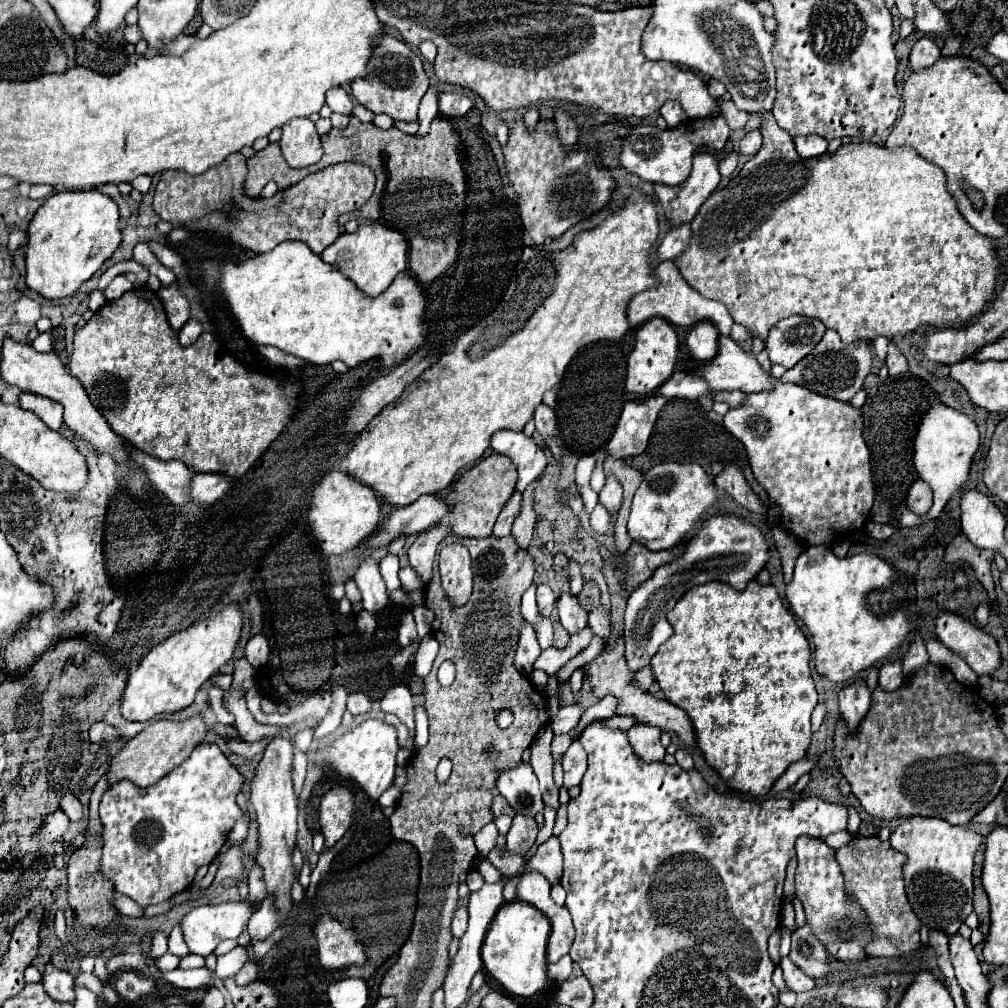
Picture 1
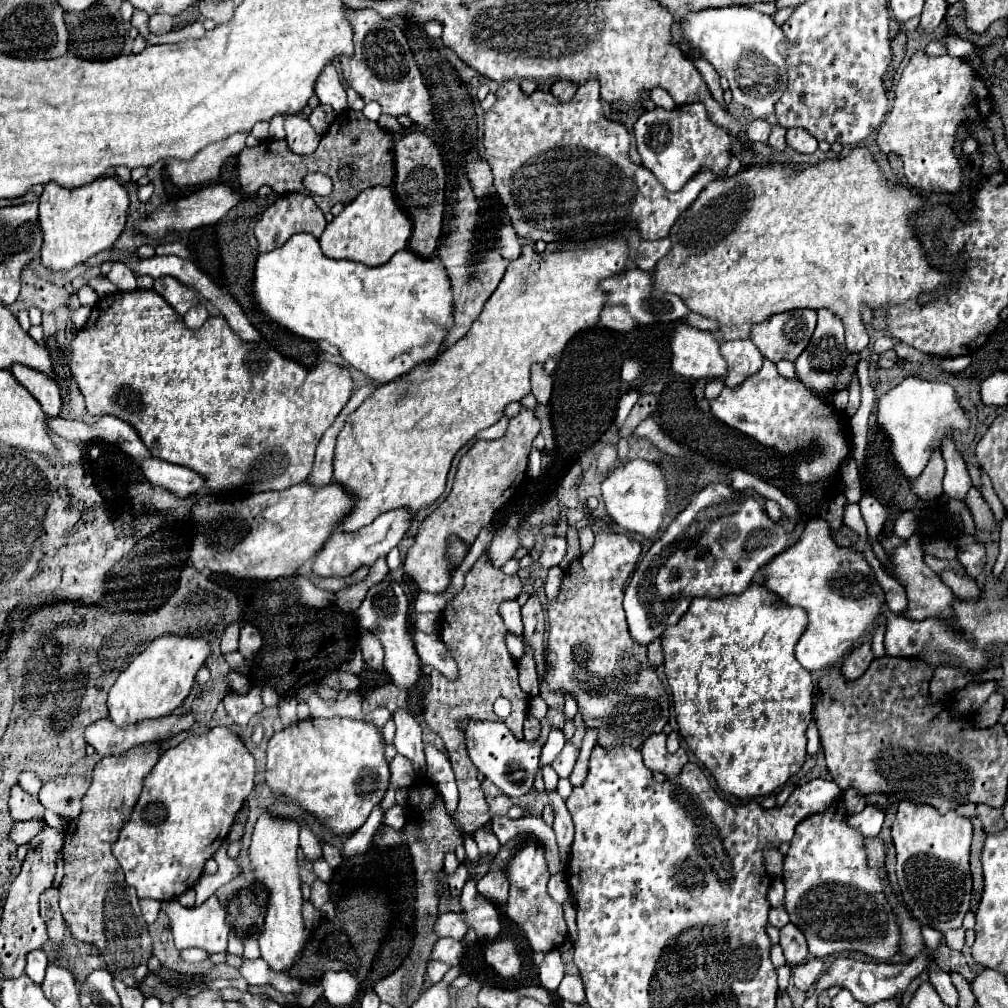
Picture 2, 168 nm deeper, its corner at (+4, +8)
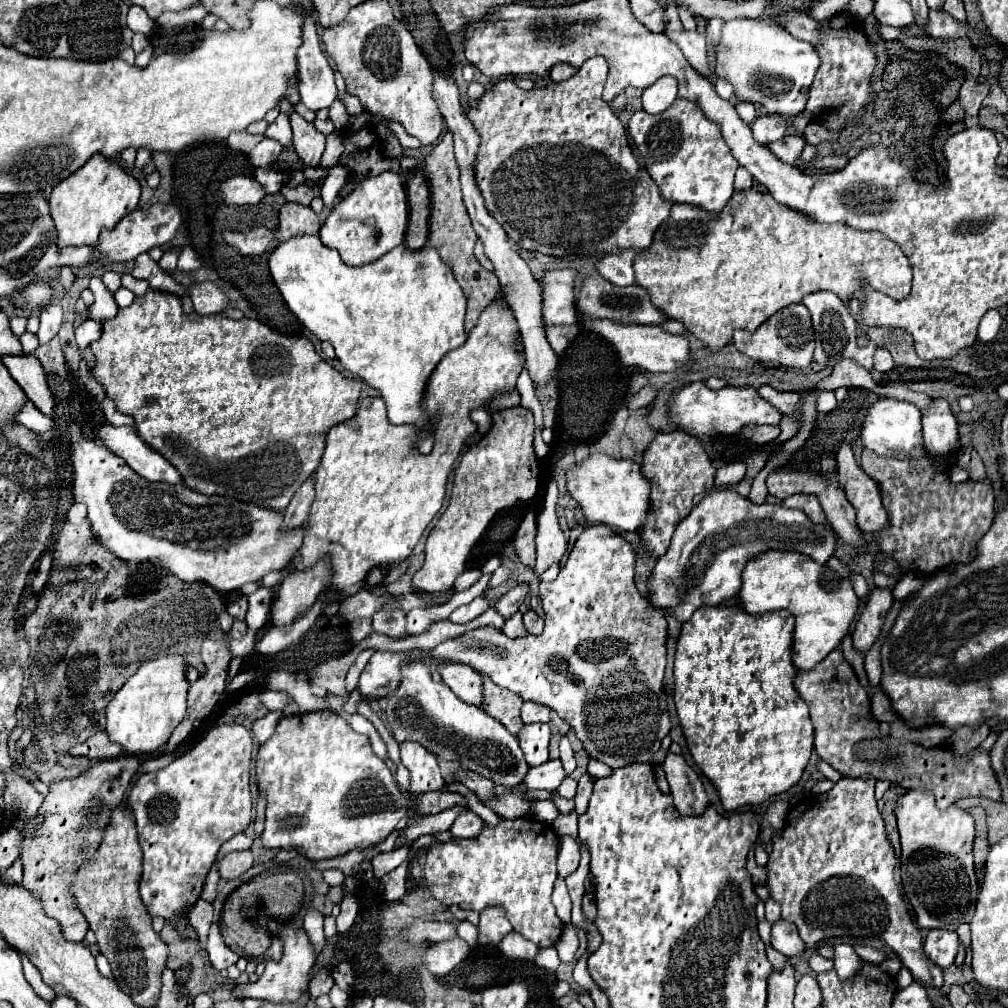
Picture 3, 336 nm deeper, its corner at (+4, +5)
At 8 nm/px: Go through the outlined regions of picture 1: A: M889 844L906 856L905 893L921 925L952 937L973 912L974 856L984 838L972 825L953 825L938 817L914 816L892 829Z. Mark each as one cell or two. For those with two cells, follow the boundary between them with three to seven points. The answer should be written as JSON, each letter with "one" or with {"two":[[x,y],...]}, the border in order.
{"A":"one"}

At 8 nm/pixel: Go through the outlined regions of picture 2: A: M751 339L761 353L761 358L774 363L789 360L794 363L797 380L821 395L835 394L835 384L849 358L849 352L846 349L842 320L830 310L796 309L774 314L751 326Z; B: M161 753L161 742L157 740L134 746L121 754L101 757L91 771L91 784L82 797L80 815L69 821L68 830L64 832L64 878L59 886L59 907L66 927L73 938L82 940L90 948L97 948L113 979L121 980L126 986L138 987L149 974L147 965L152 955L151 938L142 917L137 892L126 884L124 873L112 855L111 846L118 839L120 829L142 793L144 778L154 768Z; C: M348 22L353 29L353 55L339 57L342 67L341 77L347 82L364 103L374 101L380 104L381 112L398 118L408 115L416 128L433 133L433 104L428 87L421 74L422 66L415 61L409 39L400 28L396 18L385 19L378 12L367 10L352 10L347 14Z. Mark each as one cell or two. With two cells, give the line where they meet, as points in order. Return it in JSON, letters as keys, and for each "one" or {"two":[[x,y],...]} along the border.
{"A":{"two":[[817,310],[816,325],[812,335],[793,362]]},"B":"one","C":"one"}

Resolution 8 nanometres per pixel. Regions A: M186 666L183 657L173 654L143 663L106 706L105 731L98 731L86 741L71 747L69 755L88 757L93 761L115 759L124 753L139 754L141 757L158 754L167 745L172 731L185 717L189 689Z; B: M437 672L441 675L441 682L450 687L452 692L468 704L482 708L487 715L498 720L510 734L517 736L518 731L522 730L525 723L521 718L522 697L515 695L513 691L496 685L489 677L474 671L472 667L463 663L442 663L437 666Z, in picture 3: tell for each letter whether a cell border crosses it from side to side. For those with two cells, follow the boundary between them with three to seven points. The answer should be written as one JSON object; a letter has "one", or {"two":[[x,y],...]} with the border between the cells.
{"A":{"two":[[105,731],[107,736],[124,752]]},"B":{"two":[[481,675],[482,703],[480,706]]}}

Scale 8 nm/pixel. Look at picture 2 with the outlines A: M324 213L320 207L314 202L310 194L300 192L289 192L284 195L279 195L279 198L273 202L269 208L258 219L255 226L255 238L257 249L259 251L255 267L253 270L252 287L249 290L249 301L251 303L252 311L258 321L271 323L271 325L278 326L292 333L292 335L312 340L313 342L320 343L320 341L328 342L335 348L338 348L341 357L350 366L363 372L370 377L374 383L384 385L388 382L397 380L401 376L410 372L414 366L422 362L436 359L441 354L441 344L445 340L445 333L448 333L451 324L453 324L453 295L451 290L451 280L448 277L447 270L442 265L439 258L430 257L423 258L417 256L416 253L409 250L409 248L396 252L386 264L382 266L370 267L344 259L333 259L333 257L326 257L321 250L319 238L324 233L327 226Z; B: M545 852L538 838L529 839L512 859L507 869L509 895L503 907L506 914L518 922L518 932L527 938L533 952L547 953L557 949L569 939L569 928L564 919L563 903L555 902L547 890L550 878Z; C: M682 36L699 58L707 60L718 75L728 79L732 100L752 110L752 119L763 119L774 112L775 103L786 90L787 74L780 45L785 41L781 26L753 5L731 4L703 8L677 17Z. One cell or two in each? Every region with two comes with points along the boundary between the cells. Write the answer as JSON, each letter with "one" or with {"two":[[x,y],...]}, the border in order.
{"A":{"two":[[318,239],[307,232],[298,232],[270,251],[259,253]]},"B":"one","C":"one"}

